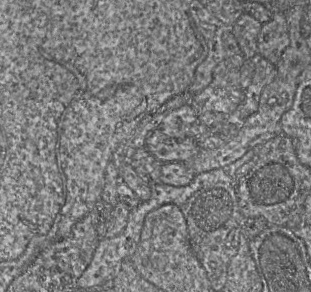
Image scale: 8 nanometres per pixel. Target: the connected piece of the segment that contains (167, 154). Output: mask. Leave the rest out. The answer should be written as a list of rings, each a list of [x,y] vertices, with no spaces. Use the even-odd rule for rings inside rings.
[[[158,128],[147,136],[145,148],[162,163],[185,163],[199,153],[194,139],[188,137],[182,140],[171,138]]]

